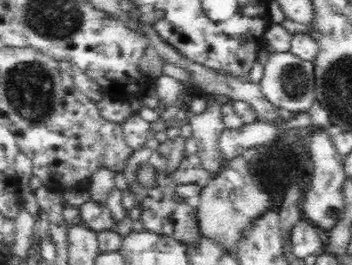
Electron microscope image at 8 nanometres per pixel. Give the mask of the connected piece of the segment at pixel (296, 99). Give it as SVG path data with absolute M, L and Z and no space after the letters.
M290 52L268 53L264 62L264 76L258 83L262 95L278 109L294 111L308 110L316 101L314 95L314 72L310 61L304 61Z

